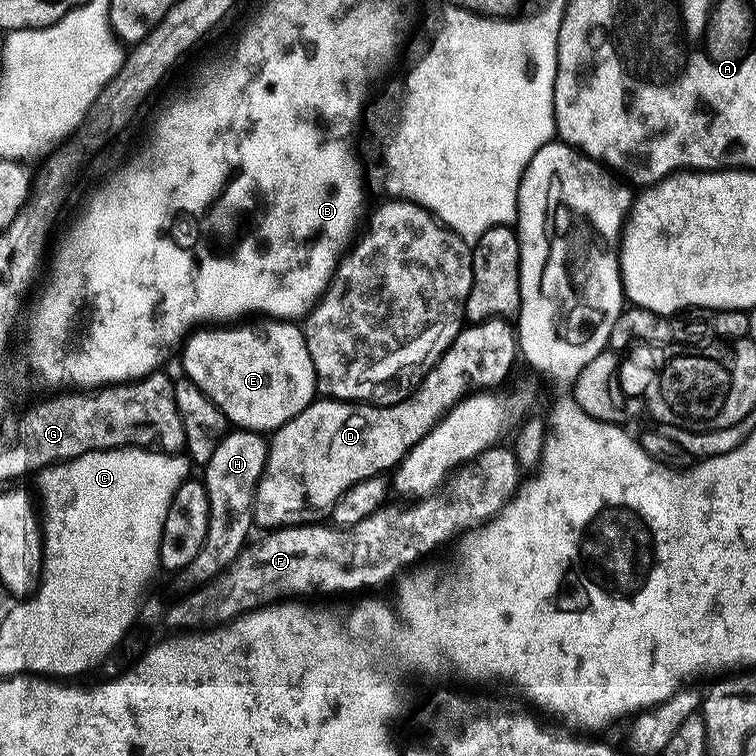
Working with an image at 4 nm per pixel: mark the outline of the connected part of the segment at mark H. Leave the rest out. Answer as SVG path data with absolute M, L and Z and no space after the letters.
M232 430L218 442L218 450L214 450L210 462L203 465L202 483L208 491L210 522L204 548L198 550L198 558L187 566L186 575L190 579L214 581L245 551L249 543L248 531L254 528L256 487L267 466L269 447L269 441L259 432Z

